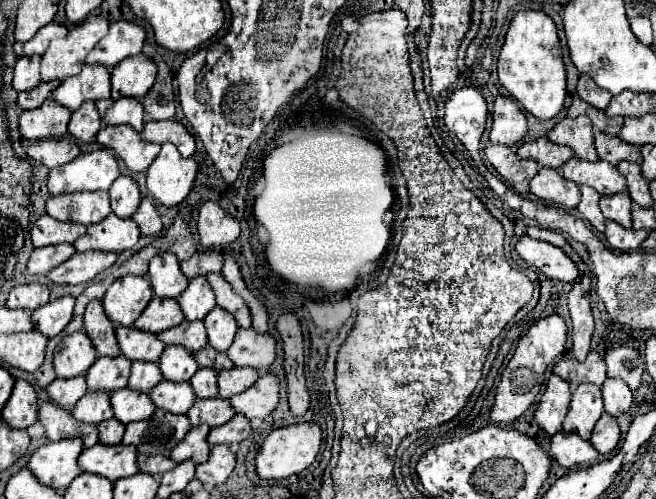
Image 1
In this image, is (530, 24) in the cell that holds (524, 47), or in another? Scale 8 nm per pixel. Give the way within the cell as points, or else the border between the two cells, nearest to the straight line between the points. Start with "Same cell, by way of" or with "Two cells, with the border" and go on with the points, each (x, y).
Same cell, by way of (525, 46)

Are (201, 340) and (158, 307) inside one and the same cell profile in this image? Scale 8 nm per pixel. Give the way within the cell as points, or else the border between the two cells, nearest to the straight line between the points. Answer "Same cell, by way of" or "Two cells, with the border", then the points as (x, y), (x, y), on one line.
Two cells, with the border (157, 335), (159, 334), (159, 332), (169, 330), (169, 328), (180, 326), (181, 322), (184, 322), (185, 320)

